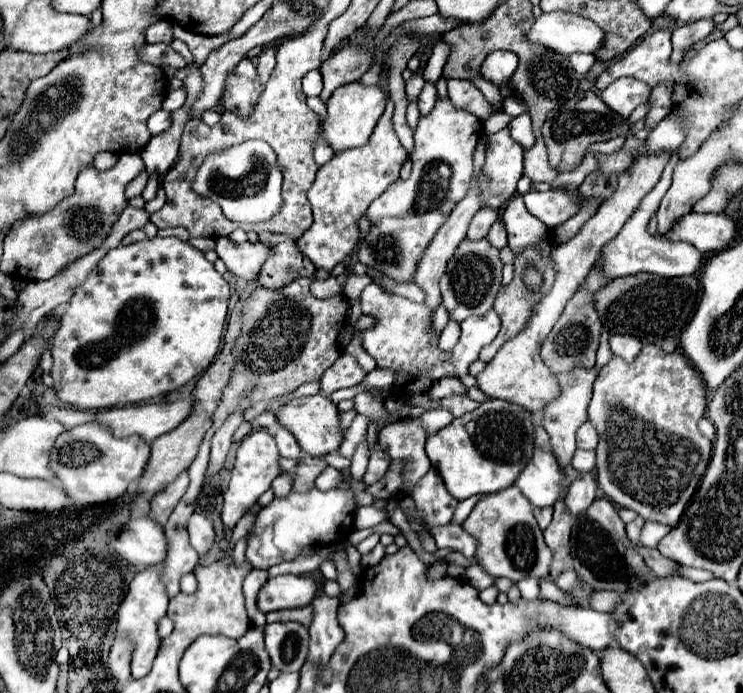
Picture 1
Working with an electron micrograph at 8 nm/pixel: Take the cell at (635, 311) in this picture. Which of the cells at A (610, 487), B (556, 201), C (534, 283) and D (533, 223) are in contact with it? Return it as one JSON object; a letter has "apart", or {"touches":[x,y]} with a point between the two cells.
{"A":{"touches":[653,343]},"B":"apart","C":"apart","D":"apart"}

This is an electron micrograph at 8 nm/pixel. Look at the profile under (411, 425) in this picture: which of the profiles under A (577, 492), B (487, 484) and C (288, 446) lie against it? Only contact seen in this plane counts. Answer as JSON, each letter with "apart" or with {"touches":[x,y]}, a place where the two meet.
{"A":"apart","B":{"touches":[426,453]},"C":"apart"}

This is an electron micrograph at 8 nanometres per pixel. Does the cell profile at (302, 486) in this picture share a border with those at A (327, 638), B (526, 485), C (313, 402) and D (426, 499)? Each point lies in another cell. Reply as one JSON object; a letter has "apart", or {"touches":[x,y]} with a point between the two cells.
{"A":"apart","B":"apart","C":{"touches":[312,455]},"D":"apart"}

